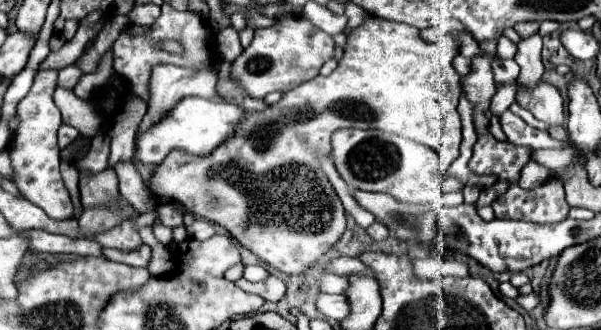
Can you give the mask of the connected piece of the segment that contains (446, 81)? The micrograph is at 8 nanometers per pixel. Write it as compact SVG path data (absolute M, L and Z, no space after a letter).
M378 17L350 31L344 57L330 77L314 77L296 89L288 91L280 103L268 107L262 113L248 111L250 117L242 121L242 129L210 153L210 157L186 157L186 153L170 153L162 165L156 167L150 193L158 199L158 205L178 201L188 211L222 225L242 247L250 249L270 267L286 275L302 275L310 265L320 261L342 237L346 229L346 213L342 201L336 197L330 181L318 171L316 153L330 155L330 137L336 129L382 129L416 143L432 147L440 155L440 165L446 169L460 155L462 123L458 113L460 99L460 75L452 61L458 55L456 41L446 35L436 43L426 43L418 37L414 27L394 23Z

